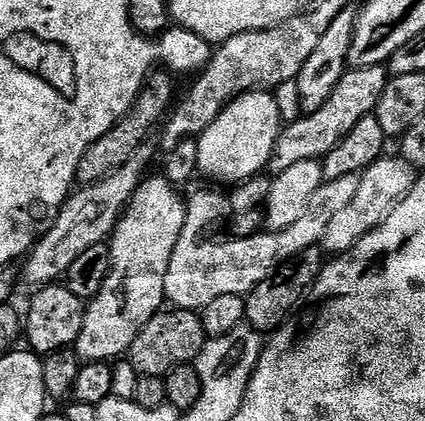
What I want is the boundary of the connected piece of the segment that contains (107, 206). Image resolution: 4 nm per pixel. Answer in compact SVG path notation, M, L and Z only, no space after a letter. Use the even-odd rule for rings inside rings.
M145 145L138 148L124 165L116 171L111 171L104 179L73 190L56 218L37 238L32 250L23 260L23 263L25 262L24 279L29 283L30 288L37 289L45 284L63 280L68 274L70 265L74 265L78 253L82 253L82 249L105 242L111 236L116 222L124 212L124 207L132 200L132 195L140 187L142 176L145 174L143 173L144 166L152 157L150 147Z

